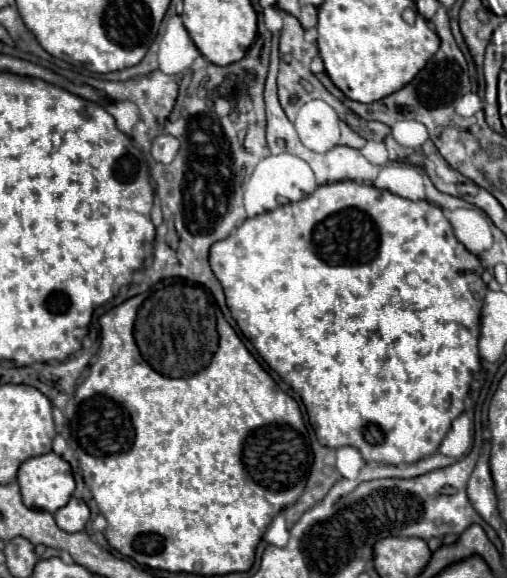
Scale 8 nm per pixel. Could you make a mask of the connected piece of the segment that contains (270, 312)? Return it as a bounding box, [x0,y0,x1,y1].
[210,181,486,463]

